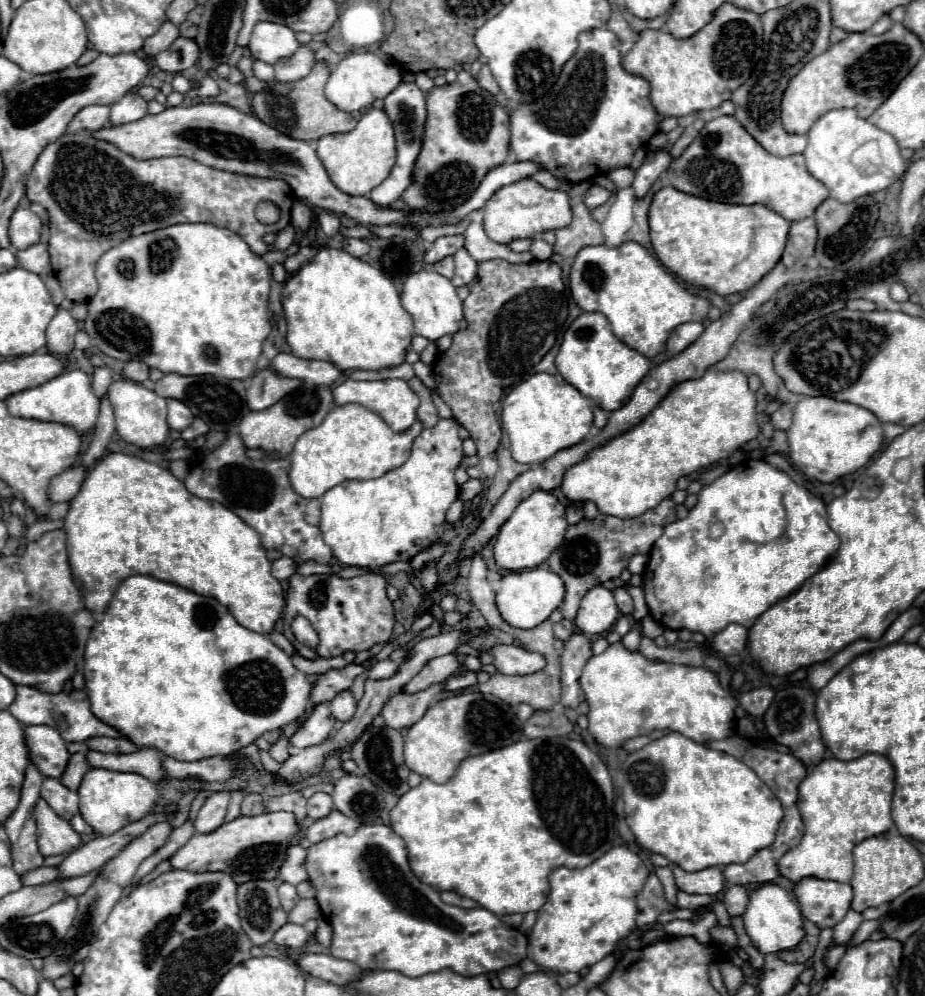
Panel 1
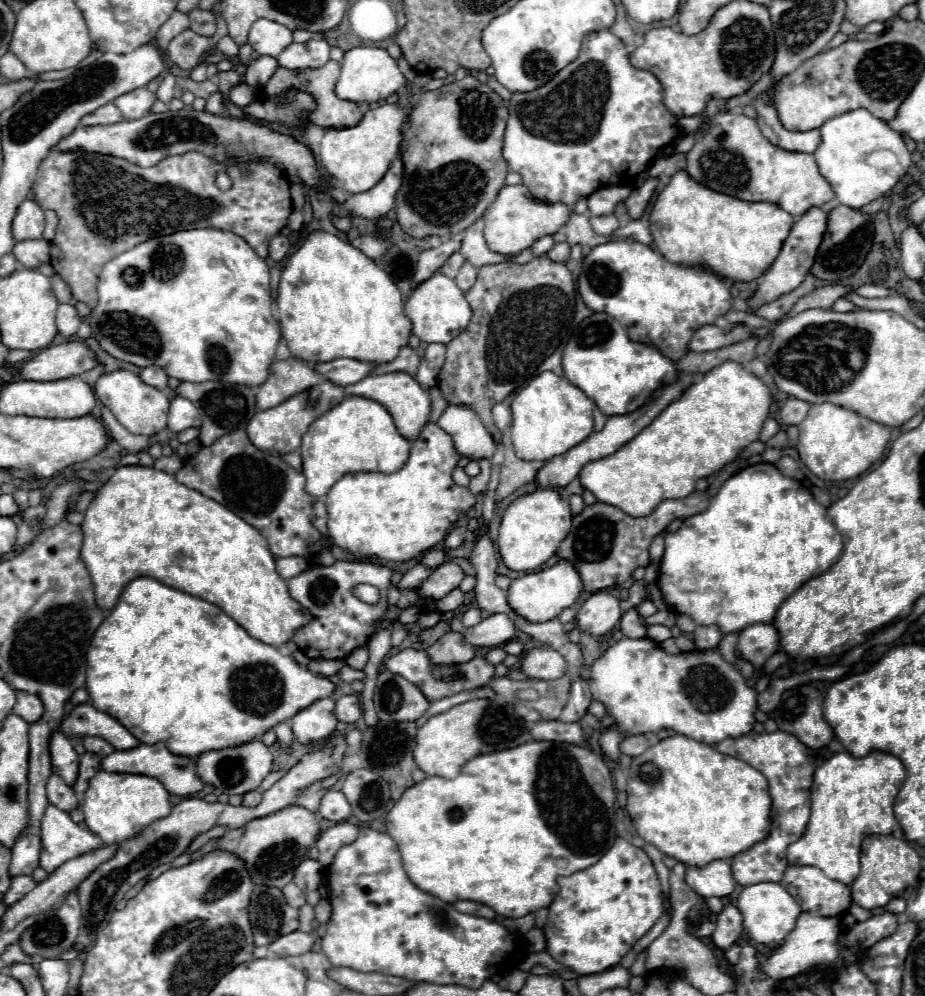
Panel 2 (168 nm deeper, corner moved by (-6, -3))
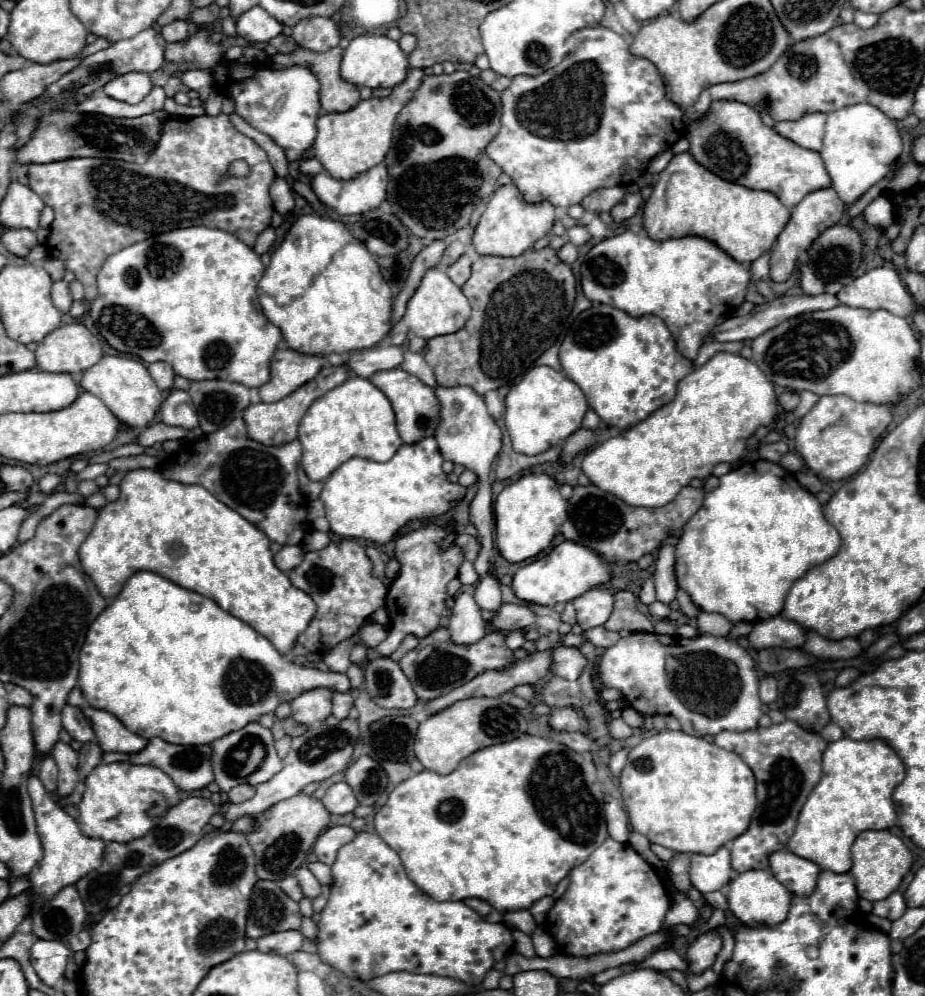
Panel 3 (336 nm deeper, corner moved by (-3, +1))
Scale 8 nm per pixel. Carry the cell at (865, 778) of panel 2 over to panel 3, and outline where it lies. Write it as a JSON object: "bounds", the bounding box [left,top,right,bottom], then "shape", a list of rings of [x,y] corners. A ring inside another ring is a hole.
{"bounds":[787,736,905,874],"shape":[[[845,736],[831,742],[823,752],[823,778],[801,808],[787,850],[815,862],[823,870],[837,874],[849,872],[849,850],[855,838],[863,830],[885,830],[895,826],[897,812],[891,796],[903,778],[905,766],[885,740],[849,740]]]}

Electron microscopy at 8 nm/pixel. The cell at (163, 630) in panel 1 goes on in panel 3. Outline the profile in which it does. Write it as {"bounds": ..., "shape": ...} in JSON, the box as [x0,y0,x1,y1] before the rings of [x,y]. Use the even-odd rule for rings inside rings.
{"bounds":[79,572,351,746],"shape":[[[135,572],[123,586],[123,590],[113,598],[113,602],[95,618],[95,622],[89,626],[85,644],[79,652],[79,688],[85,696],[85,700],[93,706],[93,708],[101,708],[105,712],[111,712],[113,716],[117,716],[133,734],[139,734],[141,738],[163,738],[165,742],[171,744],[183,744],[183,746],[199,746],[199,744],[211,744],[213,740],[229,734],[231,730],[239,730],[243,728],[247,722],[257,720],[263,714],[271,714],[275,712],[275,708],[281,702],[291,702],[295,696],[299,696],[301,692],[313,690],[313,688],[331,688],[335,692],[349,692],[351,684],[347,674],[339,674],[339,672],[321,672],[315,668],[305,668],[299,664],[293,664],[291,660],[287,660],[283,654],[279,654],[273,644],[261,636],[259,632],[255,632],[249,624],[245,624],[243,620],[235,618],[233,614],[225,612],[223,608],[219,608],[219,604],[215,604],[211,598],[205,598],[197,592],[191,592],[187,588],[181,588],[179,584],[155,574],[155,572]]]}

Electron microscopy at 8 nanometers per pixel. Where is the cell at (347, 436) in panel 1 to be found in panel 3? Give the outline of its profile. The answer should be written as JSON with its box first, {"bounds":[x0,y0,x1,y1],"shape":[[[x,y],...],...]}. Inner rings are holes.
{"bounds":[299,376,403,480],"shape":[[[351,376],[347,378],[343,384],[339,384],[337,388],[329,390],[325,396],[317,398],[307,414],[303,416],[301,424],[299,424],[299,442],[303,448],[303,458],[301,458],[301,466],[305,470],[305,474],[309,476],[309,480],[325,480],[335,468],[339,468],[345,460],[349,458],[369,458],[375,462],[387,462],[393,458],[393,454],[399,450],[399,446],[403,444],[397,428],[395,428],[395,414],[391,408],[389,398],[367,378],[361,376]]]}

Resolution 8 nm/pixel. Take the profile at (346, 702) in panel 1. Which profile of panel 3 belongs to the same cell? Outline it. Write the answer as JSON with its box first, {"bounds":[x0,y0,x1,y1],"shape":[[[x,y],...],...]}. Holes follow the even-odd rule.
{"bounds":[333,692,353,720],"shape":[[[335,692],[333,694],[333,716],[337,720],[347,718],[351,706],[353,706],[353,696],[349,692]]]}

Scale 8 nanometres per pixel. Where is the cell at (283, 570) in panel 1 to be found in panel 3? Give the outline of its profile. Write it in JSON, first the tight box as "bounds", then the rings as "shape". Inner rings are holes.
{"bounds":[275,546,305,572],"shape":[[[283,546],[283,548],[275,554],[275,564],[277,564],[279,570],[287,572],[287,570],[295,568],[297,564],[301,564],[303,554],[305,554],[305,552],[301,550],[301,546]]]}

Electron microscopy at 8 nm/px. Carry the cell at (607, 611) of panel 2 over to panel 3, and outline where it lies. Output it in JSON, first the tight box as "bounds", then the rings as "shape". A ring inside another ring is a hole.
{"bounds":[573,588,613,630],"shape":[[[593,588],[575,598],[573,606],[577,610],[577,624],[583,630],[603,626],[613,612],[613,594],[607,588]]]}

